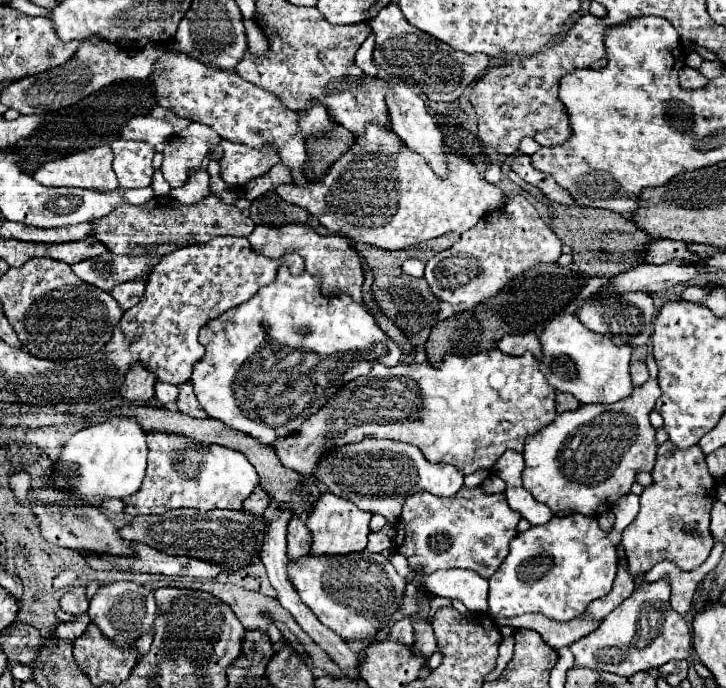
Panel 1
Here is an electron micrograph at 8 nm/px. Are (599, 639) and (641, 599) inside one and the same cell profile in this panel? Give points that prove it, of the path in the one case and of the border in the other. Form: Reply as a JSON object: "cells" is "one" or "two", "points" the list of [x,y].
{"cells":"one","points":[[624,624]]}

